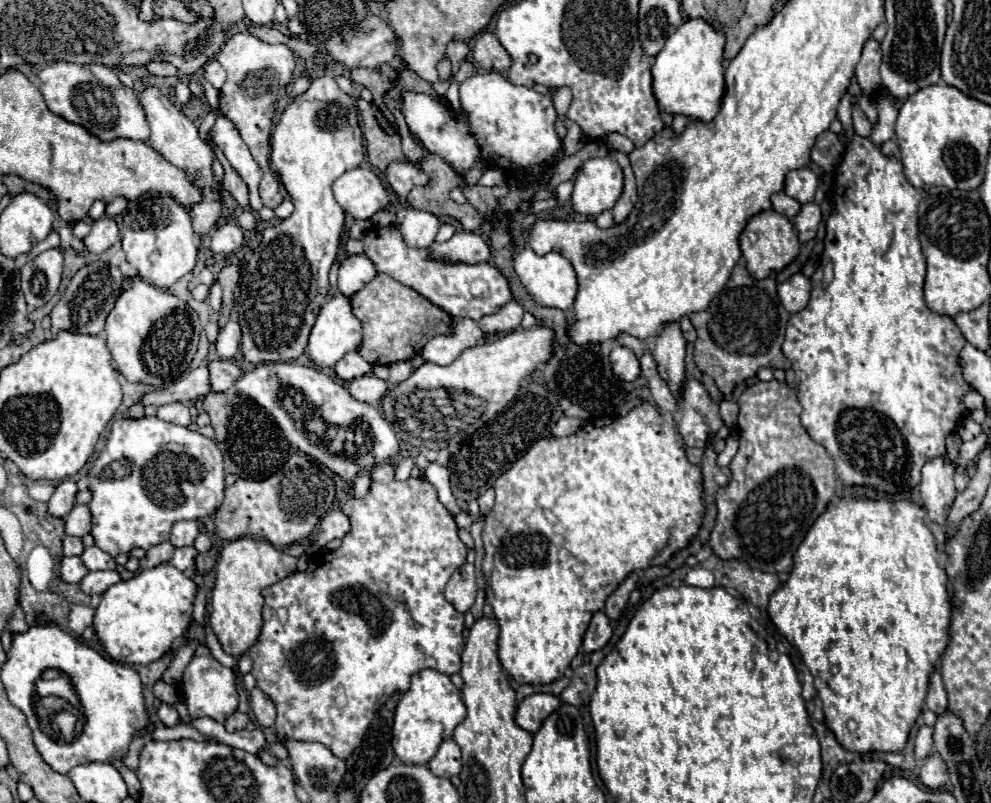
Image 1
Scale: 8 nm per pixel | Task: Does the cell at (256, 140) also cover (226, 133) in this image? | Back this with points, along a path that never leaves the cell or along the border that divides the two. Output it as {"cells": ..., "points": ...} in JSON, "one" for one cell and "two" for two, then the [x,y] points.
{"cells":"two","points":[[220,113],[229,118],[237,127],[240,137],[251,151],[253,160],[256,160],[259,168],[263,171],[261,180]]}

